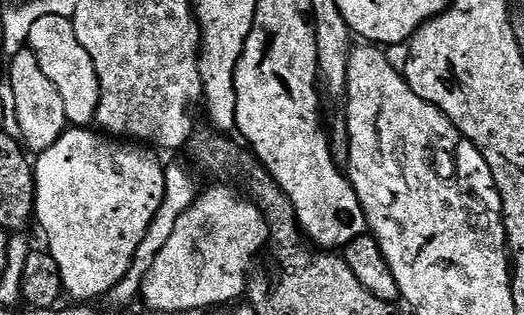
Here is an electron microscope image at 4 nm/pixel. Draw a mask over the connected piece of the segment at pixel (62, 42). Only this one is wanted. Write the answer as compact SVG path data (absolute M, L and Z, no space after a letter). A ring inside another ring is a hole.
M40 16L40 20L32 24L28 49L40 60L44 76L56 84L56 92L60 92L60 100L64 100L67 123L74 128L89 127L96 119L100 84L88 52L84 52L80 40L76 40L73 21L64 16Z

